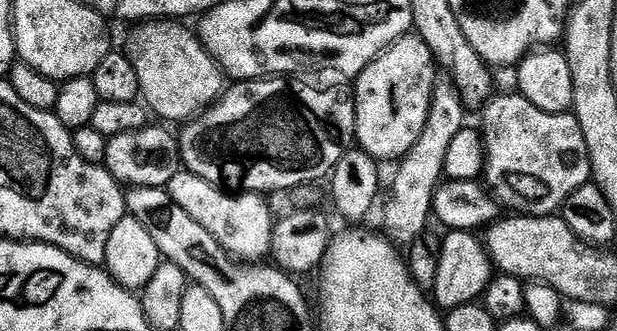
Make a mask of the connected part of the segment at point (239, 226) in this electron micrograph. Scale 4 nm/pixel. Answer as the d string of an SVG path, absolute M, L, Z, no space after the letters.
M186 168L175 174L167 184L170 197L186 212L186 216L194 216L202 228L210 236L214 236L233 255L242 260L260 260L263 254L267 255L272 240L274 217L268 211L265 199L259 194L230 194L214 188L206 180L194 176Z

